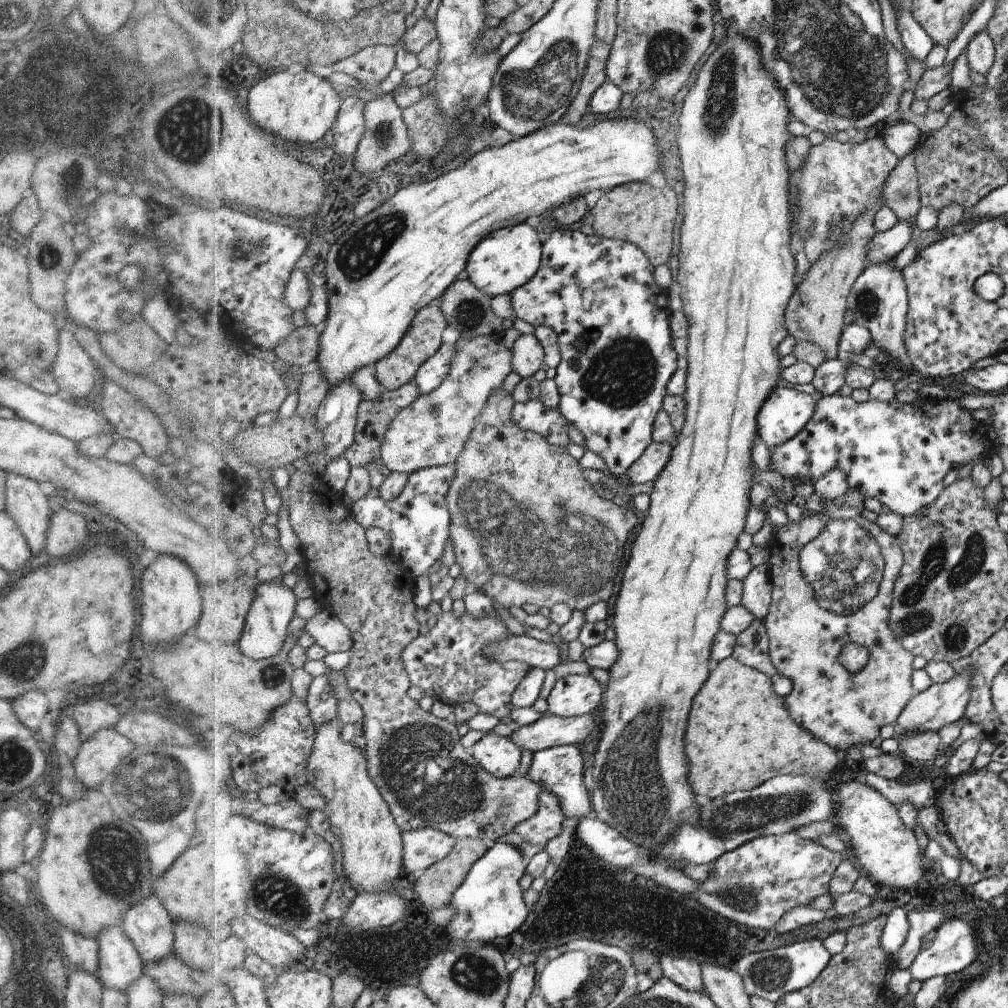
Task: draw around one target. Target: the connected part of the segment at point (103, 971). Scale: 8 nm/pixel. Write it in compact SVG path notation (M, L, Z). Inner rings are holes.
M122 926L106 927L98 942L101 984L106 989L126 993L145 972L138 949Z

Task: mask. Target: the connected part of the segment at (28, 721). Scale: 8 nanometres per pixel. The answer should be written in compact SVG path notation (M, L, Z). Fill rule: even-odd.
M29 691L12 701L12 707L22 724L38 736L42 719L50 711L48 698L40 692Z

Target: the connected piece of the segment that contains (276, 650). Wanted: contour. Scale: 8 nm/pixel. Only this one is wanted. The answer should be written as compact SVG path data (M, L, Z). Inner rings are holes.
M275 581L259 584L258 588L243 638L238 645L248 657L266 660L281 654L290 633L290 626L297 616L299 599L290 586Z

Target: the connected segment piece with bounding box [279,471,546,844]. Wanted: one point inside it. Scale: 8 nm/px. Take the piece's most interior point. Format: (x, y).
(429, 780)

